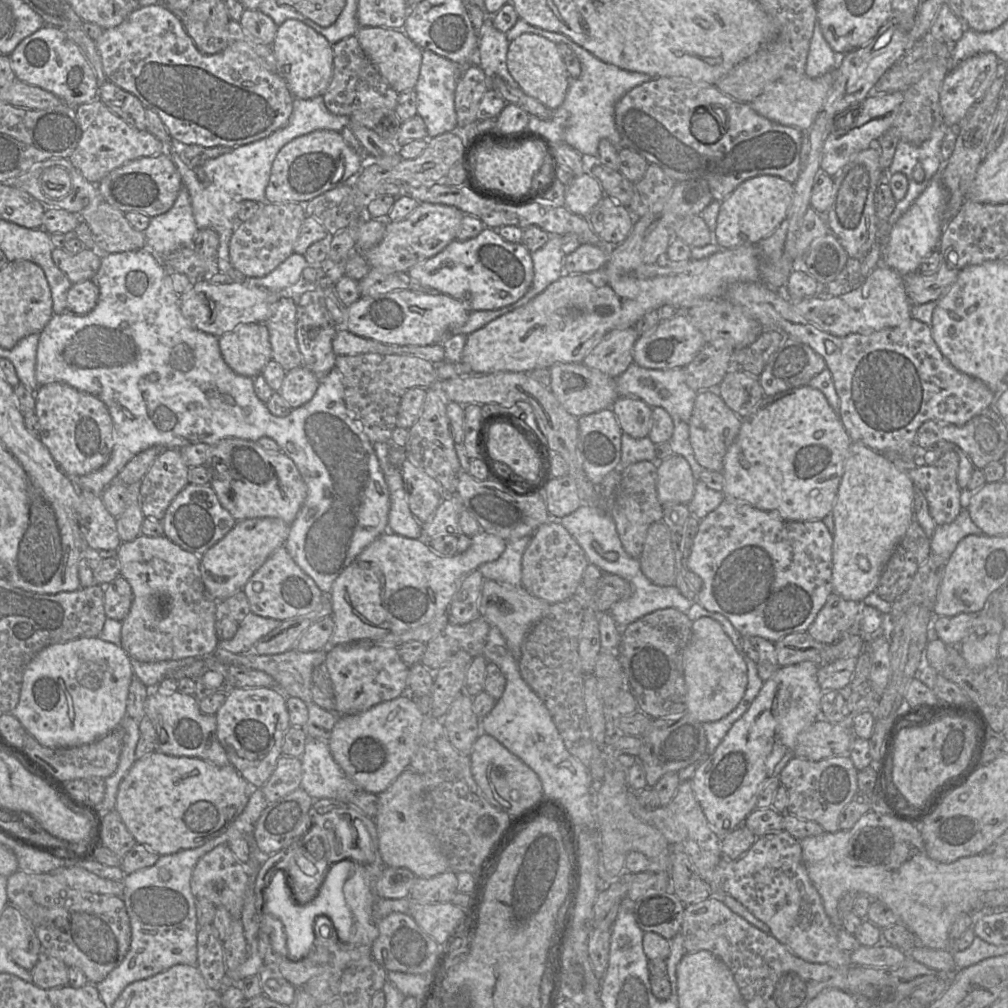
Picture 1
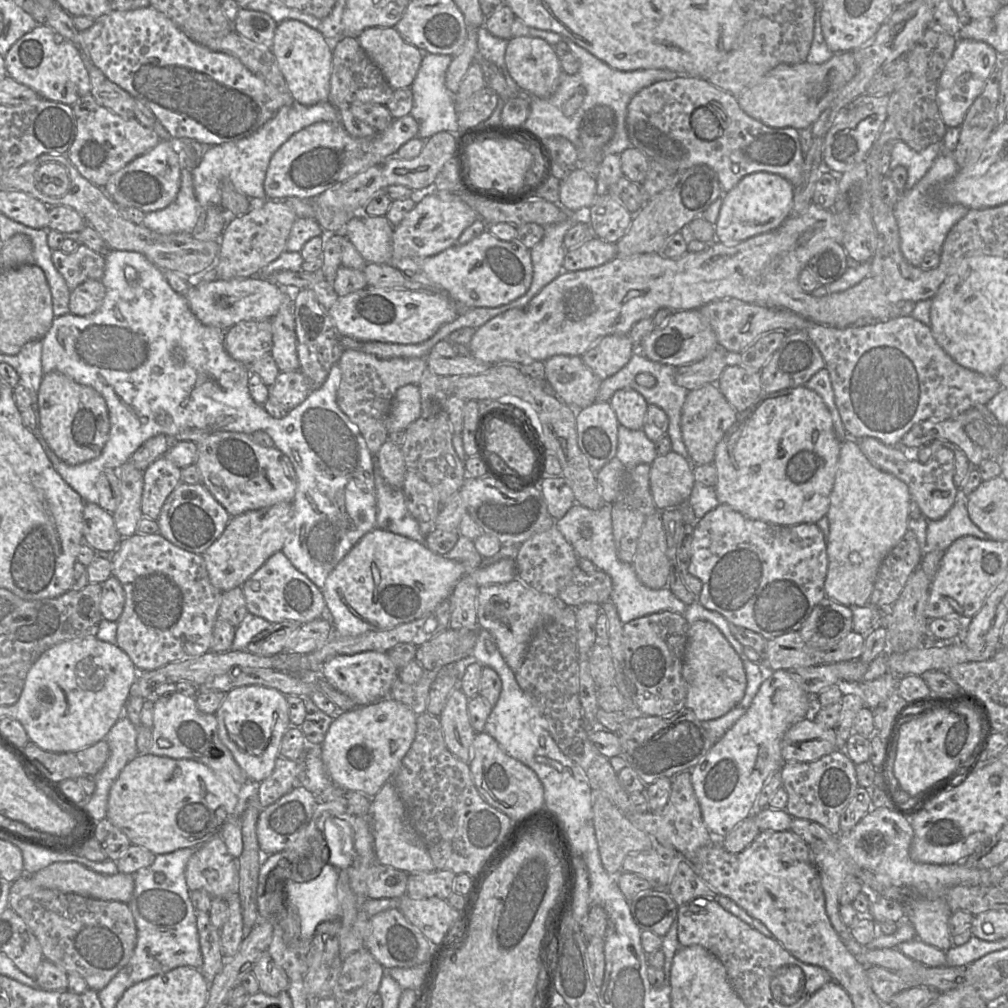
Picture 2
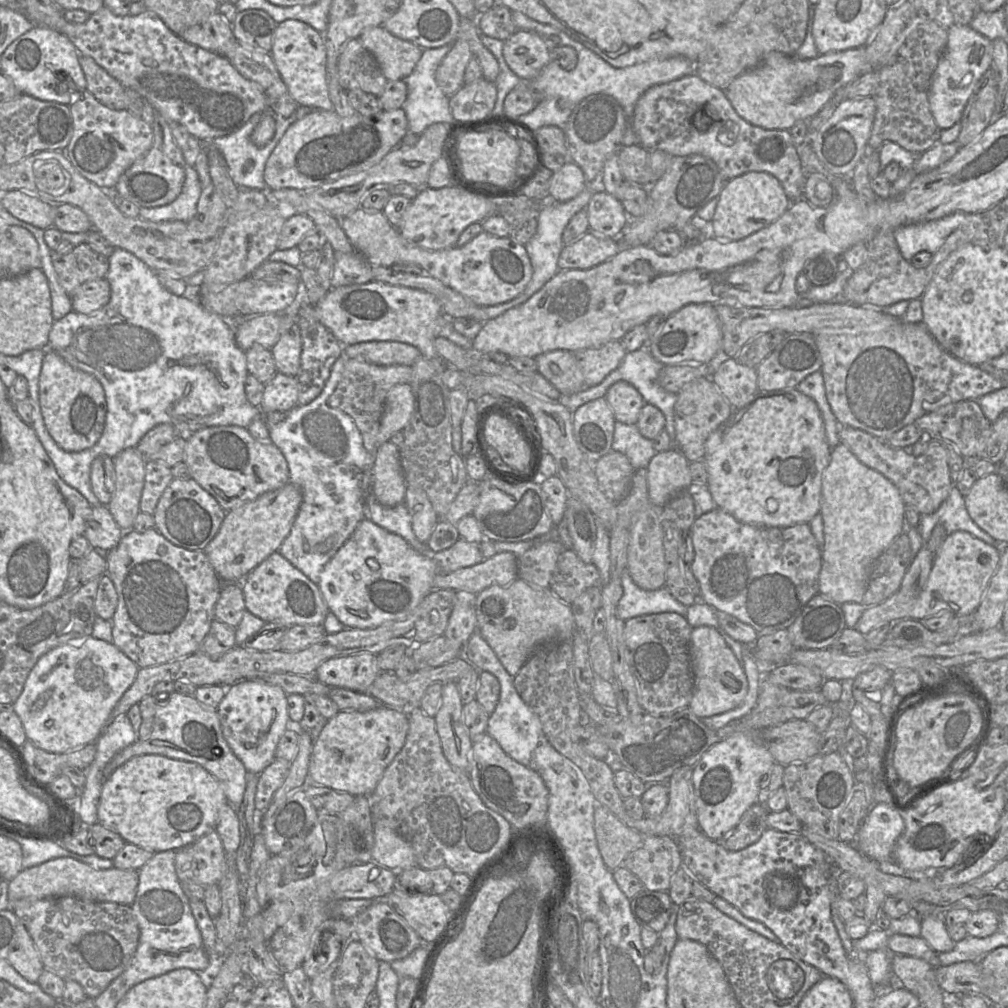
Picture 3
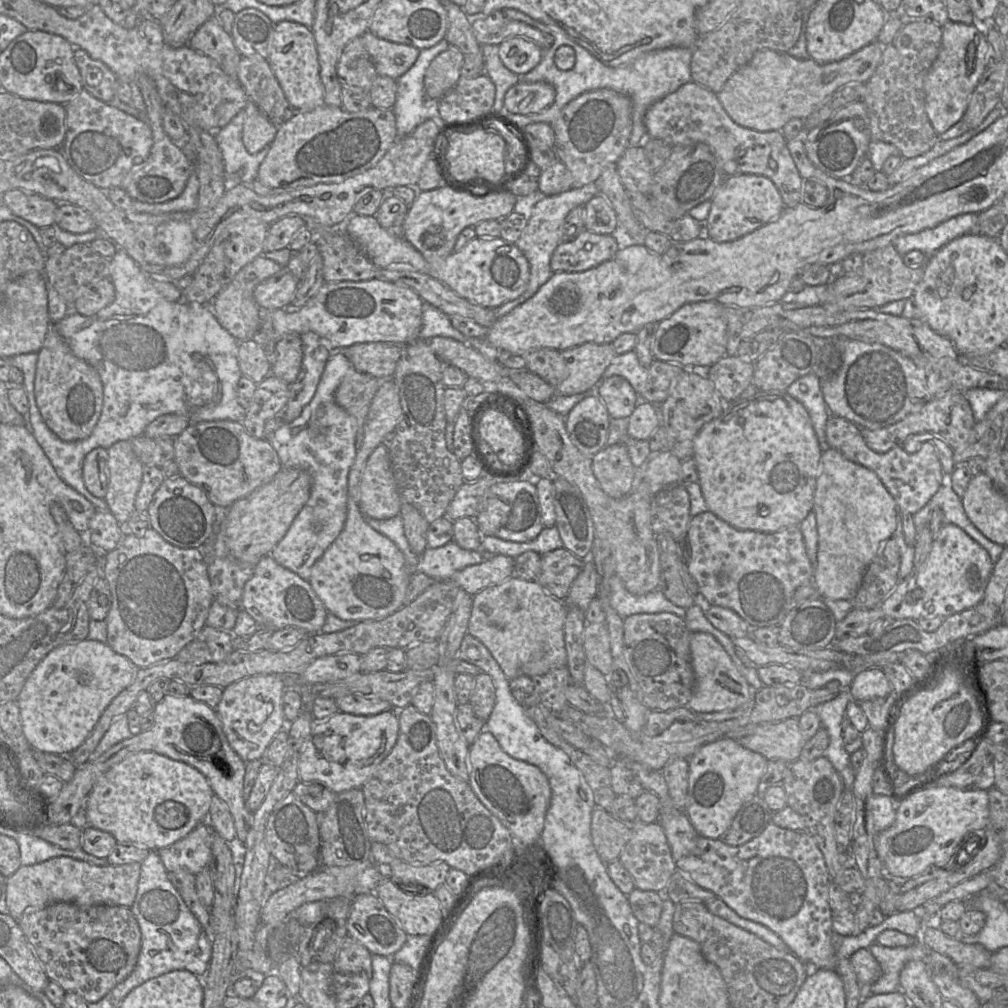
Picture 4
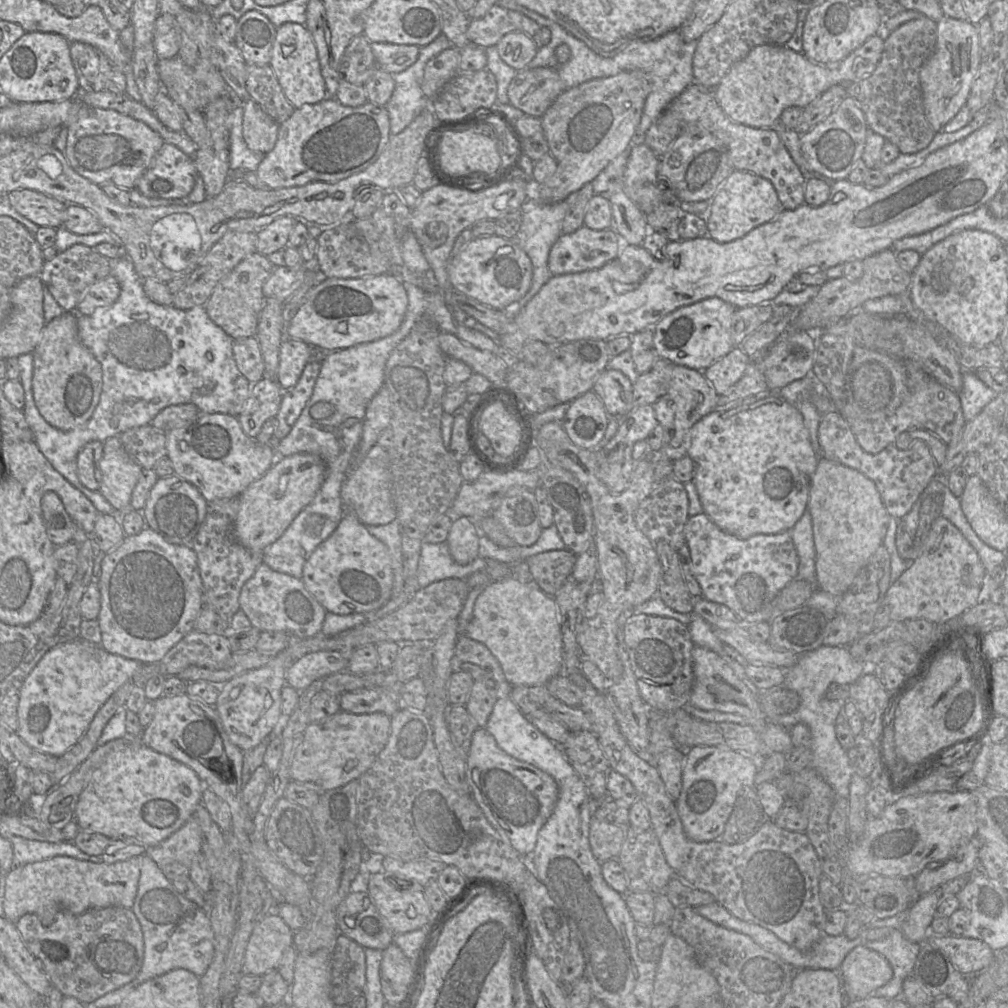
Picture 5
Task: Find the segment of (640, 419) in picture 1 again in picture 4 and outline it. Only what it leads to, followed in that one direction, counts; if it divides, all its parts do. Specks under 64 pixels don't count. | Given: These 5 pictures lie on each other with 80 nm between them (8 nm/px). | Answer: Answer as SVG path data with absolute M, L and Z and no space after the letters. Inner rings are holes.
M613 375L601 380L595 390L611 418L628 418L639 404L639 395L622 376Z

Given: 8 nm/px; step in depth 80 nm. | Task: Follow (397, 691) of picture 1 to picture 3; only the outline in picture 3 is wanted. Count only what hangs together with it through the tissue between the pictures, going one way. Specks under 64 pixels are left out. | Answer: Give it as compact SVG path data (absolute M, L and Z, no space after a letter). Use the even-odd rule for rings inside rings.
M362 653L330 658L319 665L313 676L329 687L367 693L380 672L377 656Z

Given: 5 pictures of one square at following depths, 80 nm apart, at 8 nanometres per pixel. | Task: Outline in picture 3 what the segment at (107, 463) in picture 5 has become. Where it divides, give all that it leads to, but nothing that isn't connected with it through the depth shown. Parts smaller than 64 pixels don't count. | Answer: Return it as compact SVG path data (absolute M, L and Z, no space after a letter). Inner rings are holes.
M127 448L112 458L115 486L107 505L117 525L124 531L132 529L140 512L147 459L134 448Z

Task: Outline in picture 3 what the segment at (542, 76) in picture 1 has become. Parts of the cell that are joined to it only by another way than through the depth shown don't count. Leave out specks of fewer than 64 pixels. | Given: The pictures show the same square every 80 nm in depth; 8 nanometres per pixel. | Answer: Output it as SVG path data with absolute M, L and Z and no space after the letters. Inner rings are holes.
M523 30L504 41L502 52L506 64L522 81L534 79L551 60L544 38Z

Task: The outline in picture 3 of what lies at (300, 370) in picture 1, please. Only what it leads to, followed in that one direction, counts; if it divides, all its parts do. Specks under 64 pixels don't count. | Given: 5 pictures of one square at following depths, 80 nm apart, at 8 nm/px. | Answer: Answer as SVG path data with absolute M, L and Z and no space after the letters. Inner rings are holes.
M277 372L264 387L262 402L259 406L262 414L272 411L288 413L297 405L297 377Z

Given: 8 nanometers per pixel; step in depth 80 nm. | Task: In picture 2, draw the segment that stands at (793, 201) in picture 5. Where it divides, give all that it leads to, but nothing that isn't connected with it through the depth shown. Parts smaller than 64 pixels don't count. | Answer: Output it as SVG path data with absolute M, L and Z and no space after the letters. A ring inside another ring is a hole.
M679 75L674 79L659 81L640 90L628 104L626 129L632 147L672 173L696 165L710 167L717 174L722 193L730 191L744 176L755 172L778 174L788 180L793 187L800 183L804 156L798 130L790 127L772 128L750 117L740 108L734 95L717 88L702 77ZM698 107L707 107L717 117L721 134L716 139L702 140L694 133L690 119Z

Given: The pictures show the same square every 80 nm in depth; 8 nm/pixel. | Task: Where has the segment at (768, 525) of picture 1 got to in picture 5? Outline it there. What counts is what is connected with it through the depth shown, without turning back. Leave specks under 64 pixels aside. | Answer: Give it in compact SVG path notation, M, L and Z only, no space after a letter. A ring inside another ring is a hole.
M701 512L688 518L684 527L684 537L691 555L691 573L699 583L705 599L727 606L746 625L773 619L773 600L798 574L799 557L790 531L757 534L740 539L721 530Z

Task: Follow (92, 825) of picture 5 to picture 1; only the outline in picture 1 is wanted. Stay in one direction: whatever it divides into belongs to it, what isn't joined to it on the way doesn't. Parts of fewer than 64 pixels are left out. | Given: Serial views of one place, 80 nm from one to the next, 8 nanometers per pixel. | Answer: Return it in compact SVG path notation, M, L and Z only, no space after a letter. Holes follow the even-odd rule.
M154 751L135 760L120 782L115 810L137 843L158 855L169 855L200 847L223 834L247 805L251 787L230 764L217 766L196 757L170 756Z

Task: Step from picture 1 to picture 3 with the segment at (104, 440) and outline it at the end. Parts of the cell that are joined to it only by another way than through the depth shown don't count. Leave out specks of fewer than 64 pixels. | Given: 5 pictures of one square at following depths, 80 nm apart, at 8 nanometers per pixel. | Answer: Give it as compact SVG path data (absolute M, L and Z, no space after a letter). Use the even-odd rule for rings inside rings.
M48 348L39 377L39 402L49 434L64 451L81 452L90 449L101 438L107 414L101 383L93 375L73 368Z

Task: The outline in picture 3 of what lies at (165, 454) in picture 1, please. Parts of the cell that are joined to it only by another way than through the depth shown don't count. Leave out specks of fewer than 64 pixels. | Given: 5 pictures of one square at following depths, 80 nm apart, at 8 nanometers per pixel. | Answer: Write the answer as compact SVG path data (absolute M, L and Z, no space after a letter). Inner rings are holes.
M146 461L140 511L153 515L161 495L173 479L171 469L166 465L156 461Z

